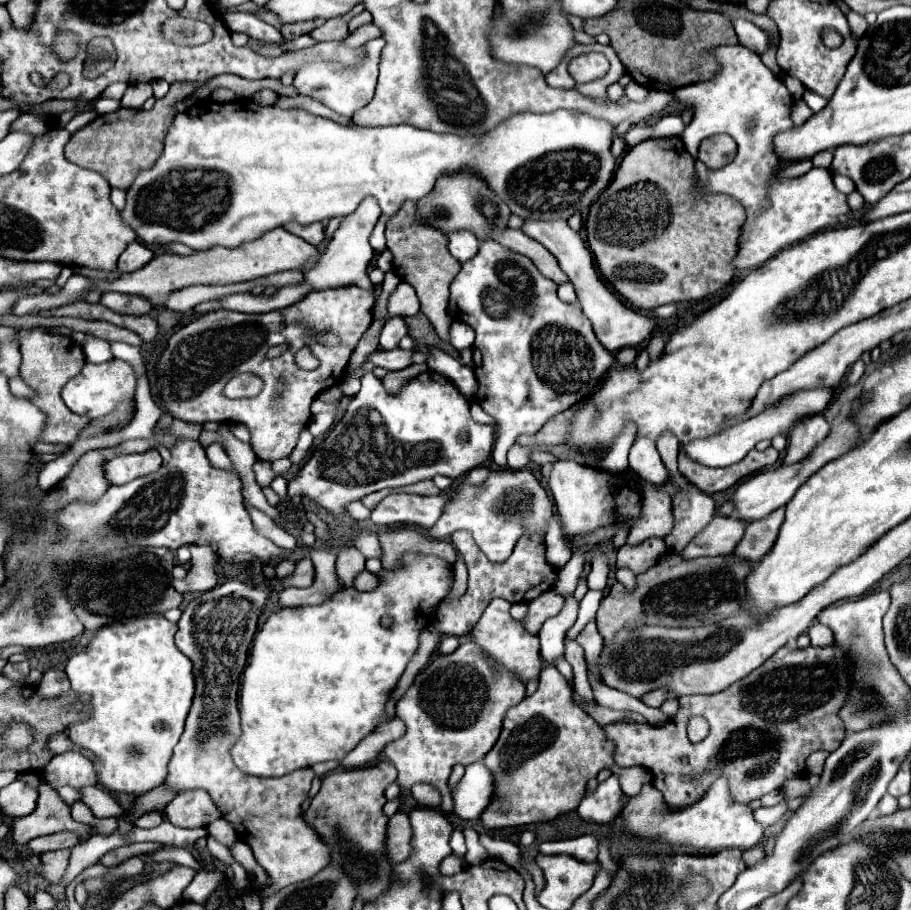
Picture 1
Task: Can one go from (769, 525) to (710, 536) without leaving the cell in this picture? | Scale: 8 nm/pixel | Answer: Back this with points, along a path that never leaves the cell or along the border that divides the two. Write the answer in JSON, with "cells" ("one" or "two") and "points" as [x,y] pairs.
{"cells":"two","points":[[731,555],[738,542],[744,537],[747,523]]}

